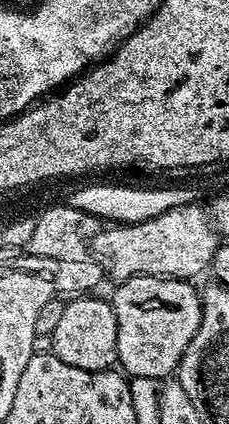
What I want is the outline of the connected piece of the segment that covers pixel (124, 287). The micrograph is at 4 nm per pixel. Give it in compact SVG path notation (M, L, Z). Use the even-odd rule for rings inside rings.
M131 277L115 286L116 294L110 297L114 319L118 323L118 347L116 359L119 368L129 378L151 377L168 379L179 370L180 360L200 326L200 293L193 282L179 277Z

